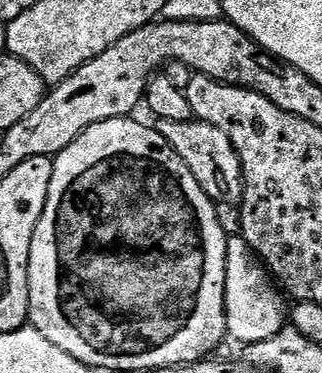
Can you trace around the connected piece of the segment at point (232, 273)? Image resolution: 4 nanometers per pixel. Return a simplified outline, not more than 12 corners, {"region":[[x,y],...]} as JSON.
{"region":[[245,239],[225,258],[225,325],[241,345],[287,323],[282,292]]}

